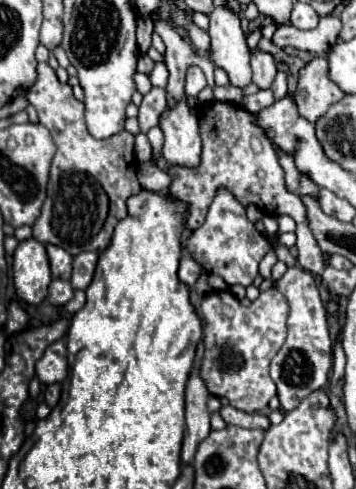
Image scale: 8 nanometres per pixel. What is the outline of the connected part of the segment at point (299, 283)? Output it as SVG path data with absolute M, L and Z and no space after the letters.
M293 265L285 271L285 275L275 281L275 289L281 291L289 301L289 317L287 317L287 339L279 353L271 359L271 379L277 385L277 395L283 411L293 411L309 393L325 387L329 369L333 365L333 343L329 337L327 311L319 297L317 283L309 271L299 265Z

